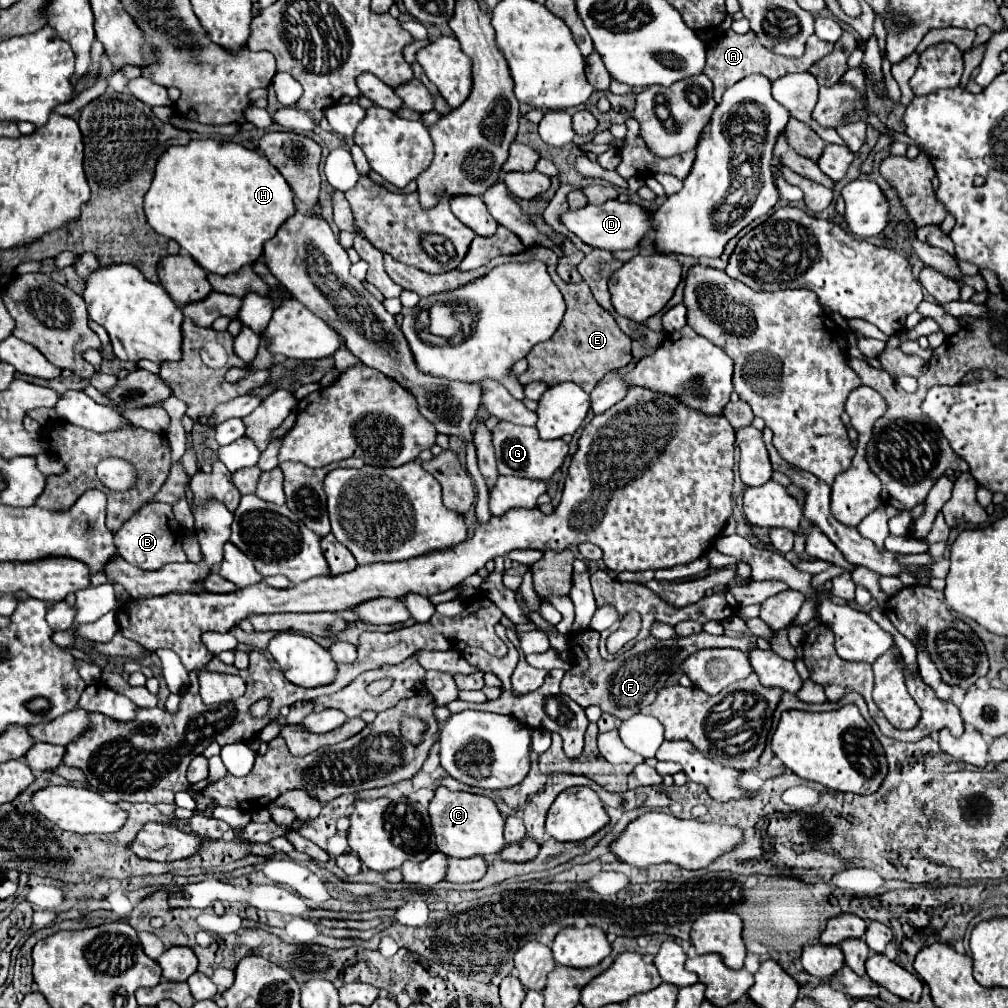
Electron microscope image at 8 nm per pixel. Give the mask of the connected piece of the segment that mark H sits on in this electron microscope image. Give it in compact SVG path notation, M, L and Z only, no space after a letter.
M207 138L191 140L187 146L171 146L159 156L151 188L143 198L143 210L157 234L173 238L207 272L231 274L245 264L253 264L263 254L265 240L273 238L277 228L295 212L295 202L287 180L275 172L275 166L265 156L235 142Z

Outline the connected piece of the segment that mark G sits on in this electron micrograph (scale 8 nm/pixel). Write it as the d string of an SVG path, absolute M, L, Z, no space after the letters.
M499 422L493 430L493 446L497 456L497 470L509 476L523 476L535 480L549 480L551 474L563 464L569 448L563 440L541 440L537 428Z

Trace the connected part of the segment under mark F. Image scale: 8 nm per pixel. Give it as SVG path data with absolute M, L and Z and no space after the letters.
M587 628L581 632L569 632L569 652L571 652L571 668L561 680L561 692L573 698L581 708L587 708L591 704L599 706L603 712L597 726L599 732L609 732L621 726L621 720L627 720L641 712L641 708L649 706L657 690L661 690L671 674L679 670L683 660L691 656L697 650L703 648L739 648L739 650L751 650L753 644L751 640L745 638L731 638L731 636L713 636L707 632L691 634L685 638L669 638L669 640L659 640L655 636L647 636L647 640L639 640L633 648L625 650L619 660L607 662L599 656L597 650L597 640L599 632Z

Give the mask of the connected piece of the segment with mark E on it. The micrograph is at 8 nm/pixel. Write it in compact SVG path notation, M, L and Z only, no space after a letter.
M531 246L531 248L525 248L525 252L521 252L521 256L523 256L521 262L529 262L529 260L545 256L545 264L549 266L551 278L555 280L557 288L561 290L561 294L565 298L567 312L565 312L557 332L551 336L551 340L539 342L525 356L529 362L529 368L517 380L521 384L545 382L547 386L553 386L559 382L575 382L589 394L607 372L627 366L631 362L631 340L629 340L629 336L625 336L619 330L613 314L609 310L605 310L593 298L587 284L583 284L583 282L567 284L555 274L555 266L557 266L555 252L551 252L549 248L543 248L543 246Z

